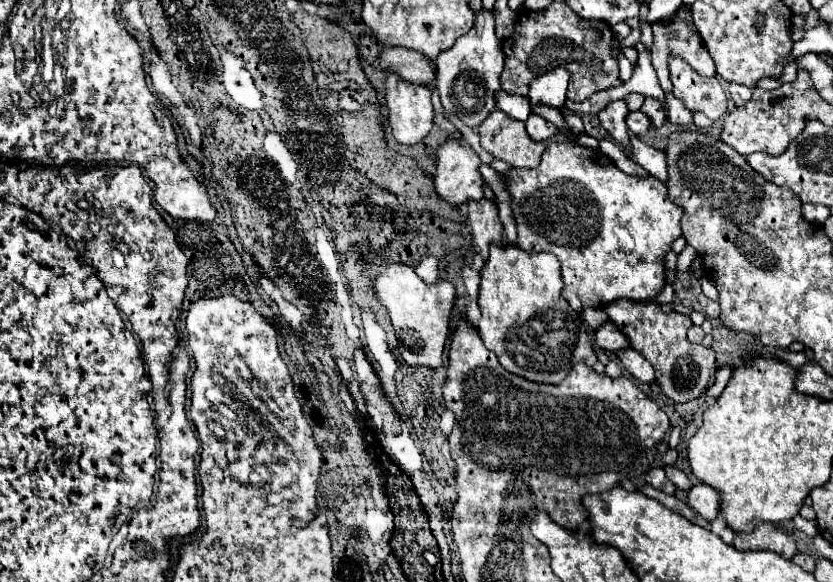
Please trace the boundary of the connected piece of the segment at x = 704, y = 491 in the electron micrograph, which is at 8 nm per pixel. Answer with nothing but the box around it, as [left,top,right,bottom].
[686,482,718,522]

